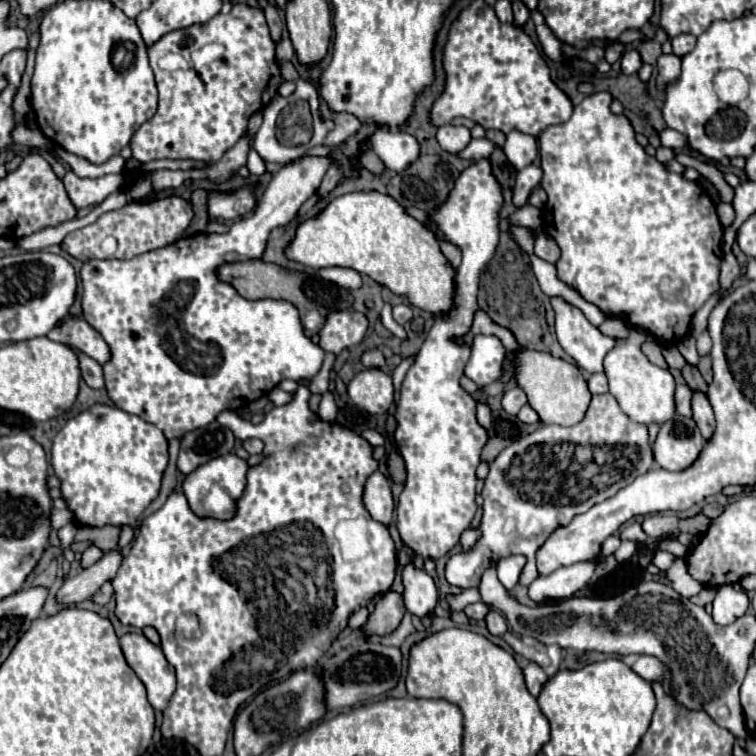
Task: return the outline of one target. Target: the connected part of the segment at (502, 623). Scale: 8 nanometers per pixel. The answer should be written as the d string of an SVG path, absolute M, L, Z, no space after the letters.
M494 608L486 614L486 624L488 624L490 634L494 634L494 636L502 636L508 630L506 618L498 610L494 610Z

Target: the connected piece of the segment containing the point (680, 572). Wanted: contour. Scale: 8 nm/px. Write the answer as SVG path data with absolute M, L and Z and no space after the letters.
M676 558L672 564L672 574L668 574L672 588L684 596L684 598L692 598L694 594L698 594L704 586L700 582L696 582L688 572L686 572L686 564L682 558Z

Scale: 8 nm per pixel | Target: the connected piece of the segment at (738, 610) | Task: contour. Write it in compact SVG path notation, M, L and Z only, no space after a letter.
M720 586L714 600L712 618L718 626L728 626L740 616L744 616L748 606L750 606L750 600L744 592L736 592L732 586Z

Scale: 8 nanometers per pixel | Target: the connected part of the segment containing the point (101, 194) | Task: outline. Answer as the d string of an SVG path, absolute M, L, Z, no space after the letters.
M68 170L62 182L66 186L70 200L80 210L80 208L86 208L92 204L100 204L108 194L112 194L116 190L128 188L132 180L124 172L122 174L108 174L108 176L90 180L90 178L80 178L72 170Z

